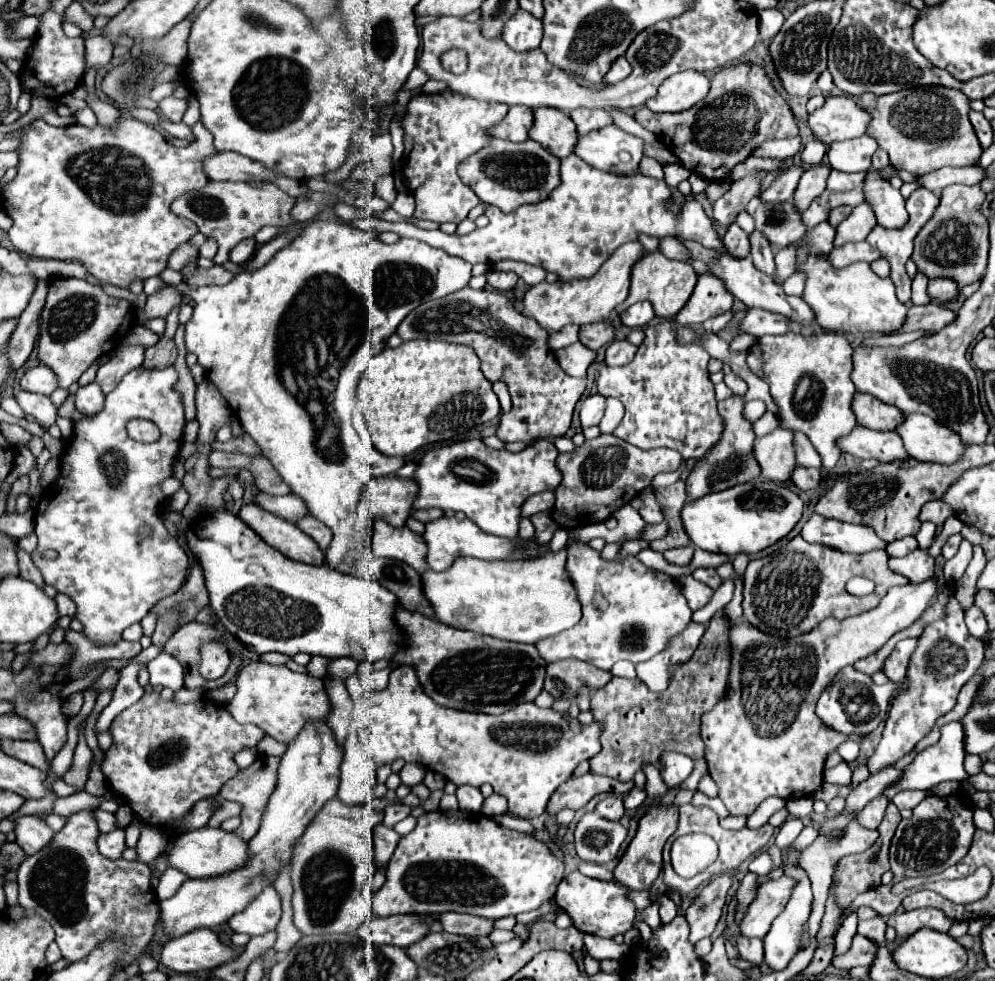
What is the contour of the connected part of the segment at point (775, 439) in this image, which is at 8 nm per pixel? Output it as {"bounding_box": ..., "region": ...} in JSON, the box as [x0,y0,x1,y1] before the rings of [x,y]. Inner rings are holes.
{"bounding_box":[755,428,797,482],"region":[[[777,428],[771,434],[755,440],[755,458],[765,480],[787,482],[791,478],[791,470],[797,466],[793,438],[793,430]]]}

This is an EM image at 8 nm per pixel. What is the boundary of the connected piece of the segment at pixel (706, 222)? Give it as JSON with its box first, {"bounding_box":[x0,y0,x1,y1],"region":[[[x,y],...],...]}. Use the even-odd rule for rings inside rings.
{"bounding_box":[349,156,725,282],"region":[[[569,156],[561,160],[561,186],[555,188],[545,202],[519,206],[511,214],[503,214],[497,206],[487,206],[485,216],[489,216],[489,224],[467,236],[445,234],[441,230],[421,230],[407,222],[385,222],[375,216],[353,220],[349,226],[369,232],[395,232],[401,238],[415,238],[471,264],[521,260],[557,274],[563,282],[573,278],[591,278],[621,244],[637,240],[639,234],[655,238],[681,236],[683,240],[693,240],[701,246],[725,252],[713,220],[703,212],[697,200],[683,202],[679,214],[673,214],[667,208],[671,202],[673,192],[665,180],[645,176],[639,168],[633,174],[621,176],[595,170],[581,158]]]}

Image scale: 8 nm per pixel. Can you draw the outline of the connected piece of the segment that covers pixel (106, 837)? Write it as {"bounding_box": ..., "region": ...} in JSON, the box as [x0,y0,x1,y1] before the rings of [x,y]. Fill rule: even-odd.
{"bounding_box":[97,828,127,860],"region":[[[117,828],[117,830],[109,832],[109,834],[101,834],[97,844],[99,844],[99,852],[101,852],[105,858],[117,860],[117,858],[121,858],[123,850],[127,848],[127,846],[125,846],[125,830]]]}

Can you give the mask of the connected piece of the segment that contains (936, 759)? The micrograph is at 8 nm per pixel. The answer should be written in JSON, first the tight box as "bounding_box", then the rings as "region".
{"bounding_box":[885,722,969,798],"region":[[[949,722],[945,726],[941,726],[941,738],[937,744],[925,748],[921,754],[915,756],[913,764],[909,764],[903,770],[901,780],[897,782],[897,786],[885,790],[887,798],[893,798],[897,792],[901,790],[929,790],[945,780],[957,780],[957,782],[965,782],[969,778],[969,774],[963,770],[963,758],[965,758],[965,730],[961,726],[961,722]]]}

